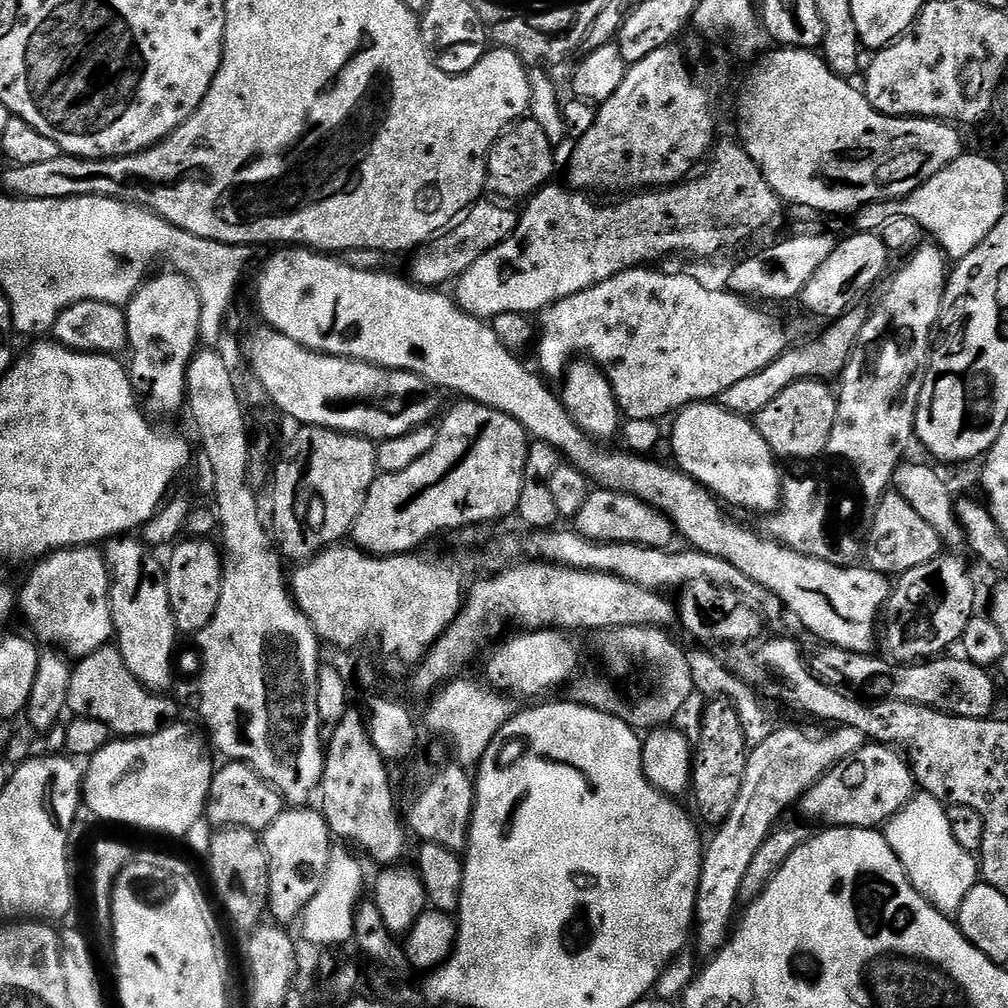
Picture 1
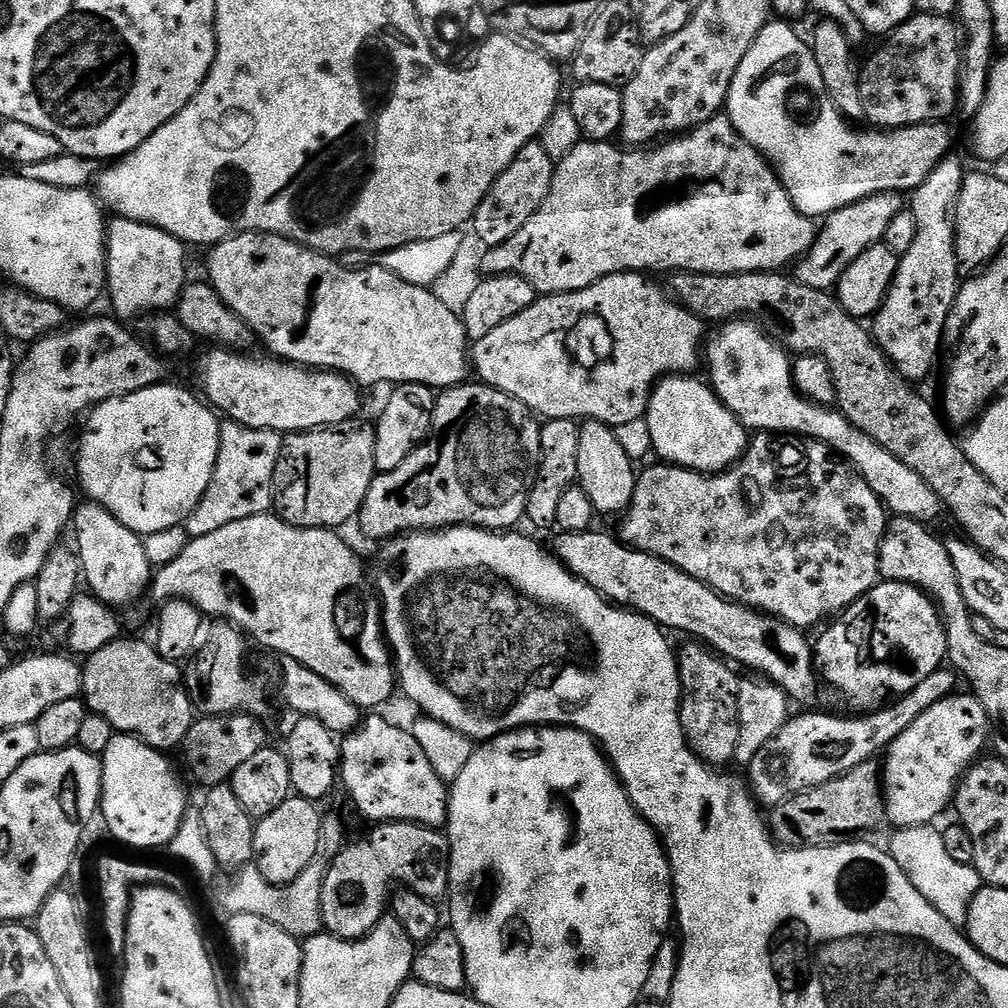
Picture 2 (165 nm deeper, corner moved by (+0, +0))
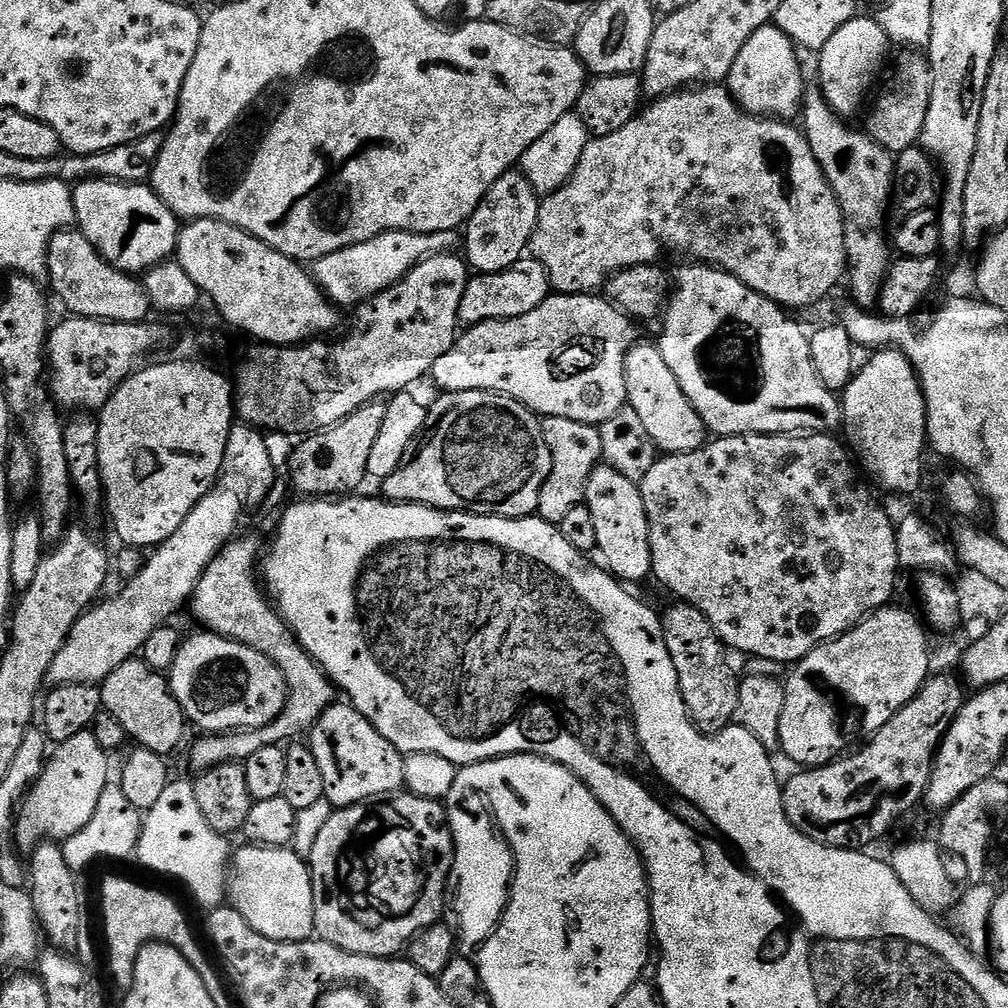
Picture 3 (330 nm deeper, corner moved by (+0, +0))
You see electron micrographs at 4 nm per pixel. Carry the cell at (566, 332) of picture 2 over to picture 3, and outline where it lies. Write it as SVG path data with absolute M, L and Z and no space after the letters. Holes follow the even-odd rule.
M552 294L530 314L509 320L491 320L473 324L456 337L456 345L434 362L430 380L444 392L482 390L514 398L543 418L574 418L601 426L627 405L624 367L633 344L637 343L637 325L616 305L600 294Z

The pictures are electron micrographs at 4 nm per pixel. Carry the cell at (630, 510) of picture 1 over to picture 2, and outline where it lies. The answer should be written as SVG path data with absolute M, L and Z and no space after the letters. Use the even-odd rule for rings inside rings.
M756 434L751 437L748 451L732 465L731 468L715 474L692 472L689 468L678 468L675 464L656 462L653 468L641 471L636 478L634 498L627 512L623 513L618 536L630 548L637 548L651 556L662 558L674 566L678 566L690 578L698 578L706 586L710 586L719 596L727 600L735 600L737 604L745 604L770 616L775 616L784 624L801 630L809 630L819 620L827 621L849 608L858 598L862 598L876 587L880 580L880 547L884 535L888 533L890 513L884 504L866 486L864 479L848 467L847 463L837 462L831 448L816 440L807 438L781 438L776 434Z

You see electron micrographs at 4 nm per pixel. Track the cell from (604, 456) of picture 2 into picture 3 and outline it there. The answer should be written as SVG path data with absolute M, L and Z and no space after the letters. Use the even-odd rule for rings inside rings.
M602 462L586 482L584 503L594 518L594 527L598 533L596 552L604 559L603 567L621 582L649 579L652 576L650 530L639 483Z

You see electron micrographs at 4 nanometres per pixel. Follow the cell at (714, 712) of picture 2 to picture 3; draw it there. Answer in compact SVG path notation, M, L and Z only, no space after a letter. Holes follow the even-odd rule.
M672 602L662 612L662 623L666 650L670 650L674 670L678 670L680 696L684 700L688 717L692 719L694 727L704 735L715 736L735 721L738 710L740 680L735 670L728 665L729 653L718 638L714 626L710 626L706 614L702 614L702 610L694 606Z

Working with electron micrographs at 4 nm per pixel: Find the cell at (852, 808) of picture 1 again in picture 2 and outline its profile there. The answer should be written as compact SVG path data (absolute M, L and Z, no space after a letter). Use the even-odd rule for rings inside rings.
M953 694L947 696L942 702L938 702L934 706L930 706L930 710L926 710L926 714L921 714L919 718L916 719L910 727L906 730L902 730L902 734L898 734L898 738L894 738L894 742L886 750L886 755L882 760L882 783L884 785L884 815L886 817L887 823L893 829L899 830L901 828L922 828L925 826L932 826L937 823L936 819L943 814L944 811L949 811L950 805L953 803L956 788L960 785L960 781L963 780L965 772L976 763L977 760L981 759L982 753L980 752L990 740L990 721L986 710L982 706L982 702L978 697L971 694L965 694L965 696L960 696L961 694Z

